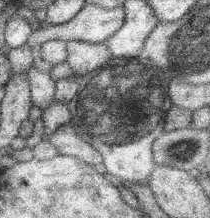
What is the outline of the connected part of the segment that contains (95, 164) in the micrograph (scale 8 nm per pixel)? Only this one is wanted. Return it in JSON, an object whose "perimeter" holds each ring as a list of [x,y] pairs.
{"perimeter":[[[72,125],[59,126],[46,140],[58,154],[80,158],[80,161],[88,164],[96,173],[104,174],[101,155],[77,134]]]}

